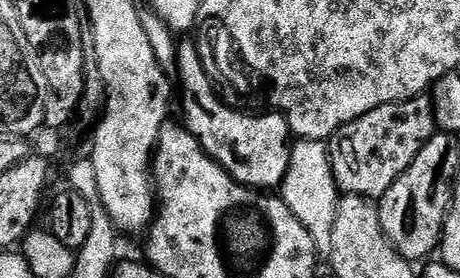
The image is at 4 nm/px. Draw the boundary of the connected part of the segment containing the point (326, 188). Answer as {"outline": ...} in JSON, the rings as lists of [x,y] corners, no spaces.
{"outline":[[[298,139],[289,150],[289,165],[285,180],[279,189],[285,205],[303,222],[311,242],[315,242],[318,257],[332,257],[331,234],[335,231],[339,189],[333,177],[333,167],[329,161],[329,149],[322,141]]]}

